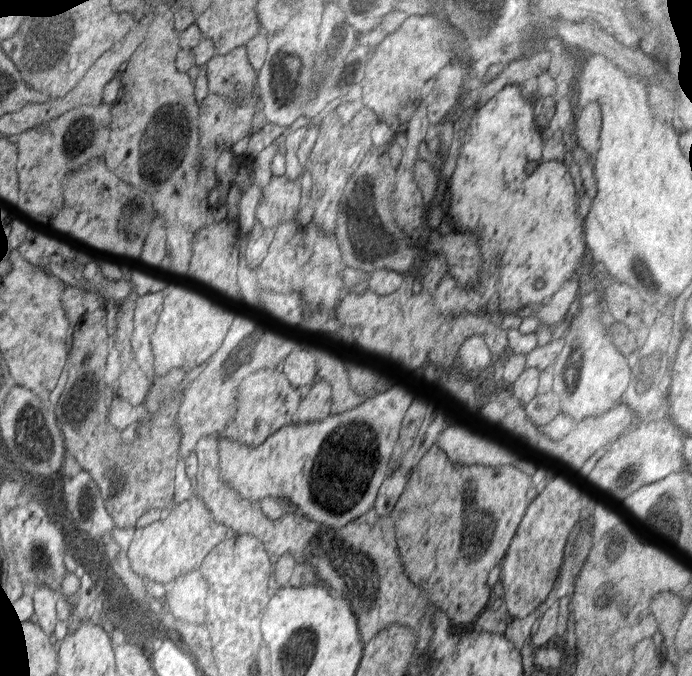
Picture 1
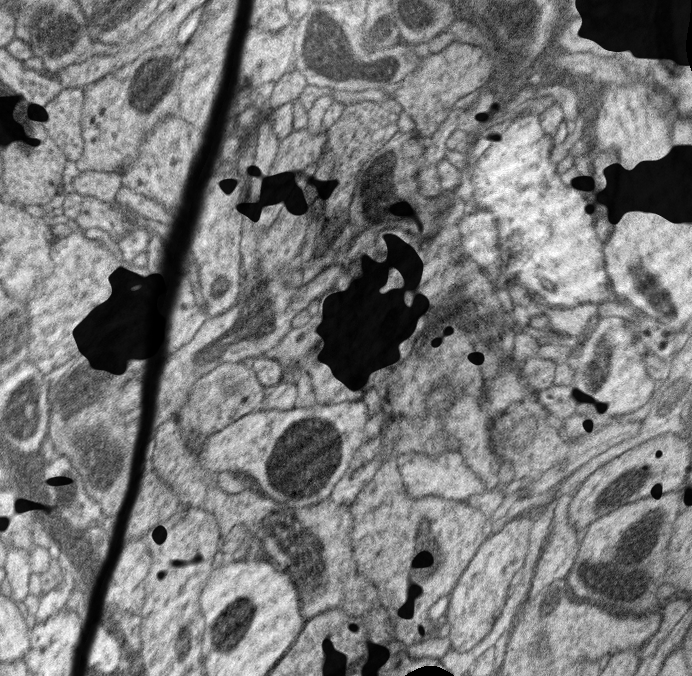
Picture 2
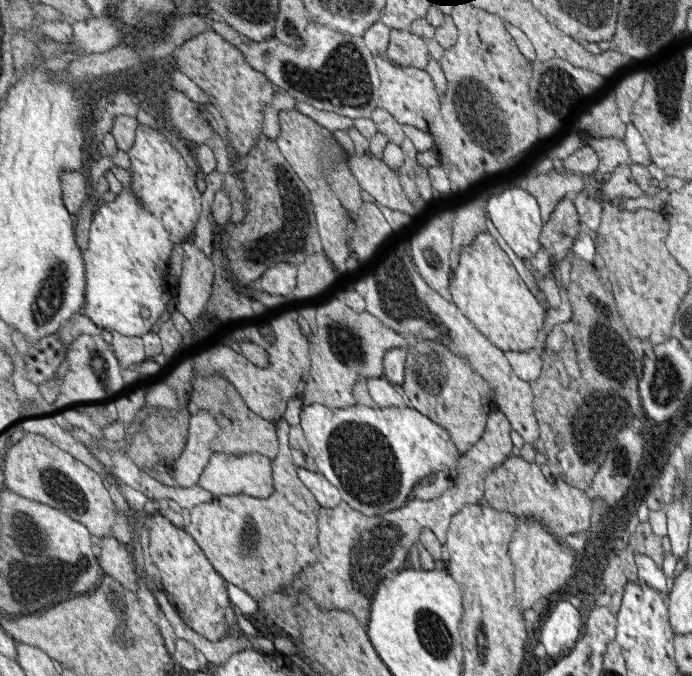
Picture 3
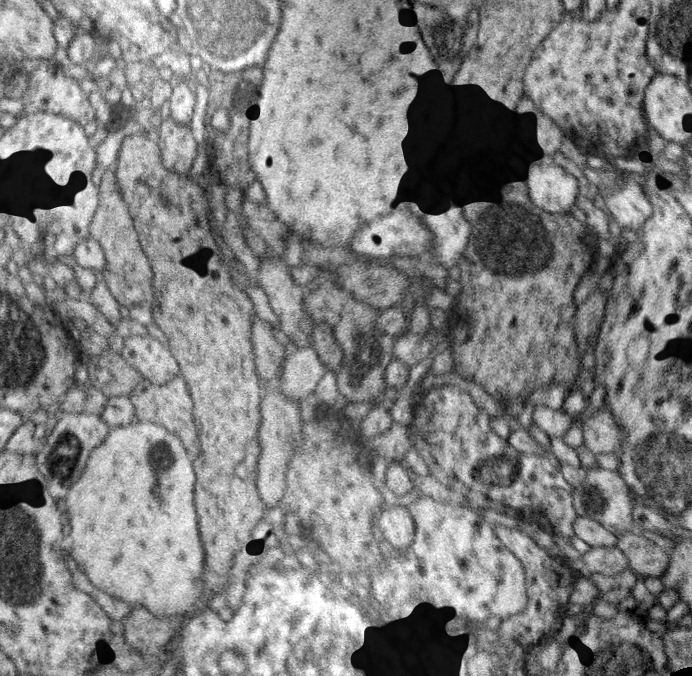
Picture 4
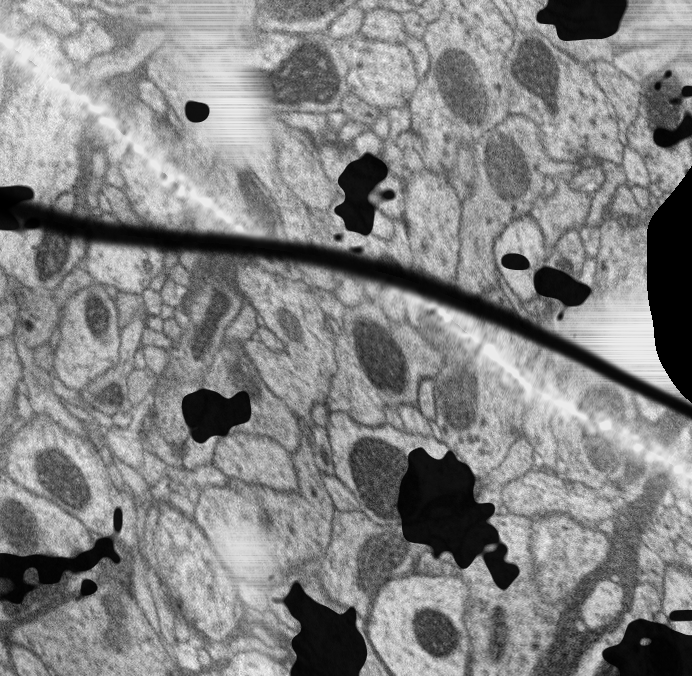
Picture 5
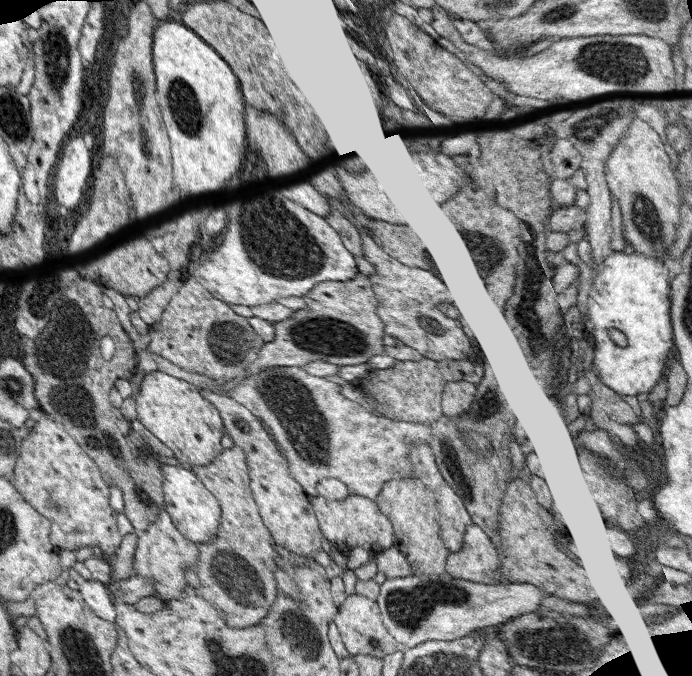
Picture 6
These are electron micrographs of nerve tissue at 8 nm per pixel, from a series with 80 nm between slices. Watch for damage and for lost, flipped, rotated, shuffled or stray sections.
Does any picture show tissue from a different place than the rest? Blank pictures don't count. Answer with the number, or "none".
4

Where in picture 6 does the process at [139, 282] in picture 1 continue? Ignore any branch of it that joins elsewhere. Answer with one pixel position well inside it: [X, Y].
[191, 509]

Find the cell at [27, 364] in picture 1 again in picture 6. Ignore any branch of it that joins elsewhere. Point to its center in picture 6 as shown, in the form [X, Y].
[53, 473]

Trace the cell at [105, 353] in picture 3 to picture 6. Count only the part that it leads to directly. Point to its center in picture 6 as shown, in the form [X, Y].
[639, 171]

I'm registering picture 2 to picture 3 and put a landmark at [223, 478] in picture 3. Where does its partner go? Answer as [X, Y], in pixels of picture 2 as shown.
[455, 479]

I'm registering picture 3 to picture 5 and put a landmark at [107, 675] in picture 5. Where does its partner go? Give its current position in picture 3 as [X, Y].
[108, 670]

